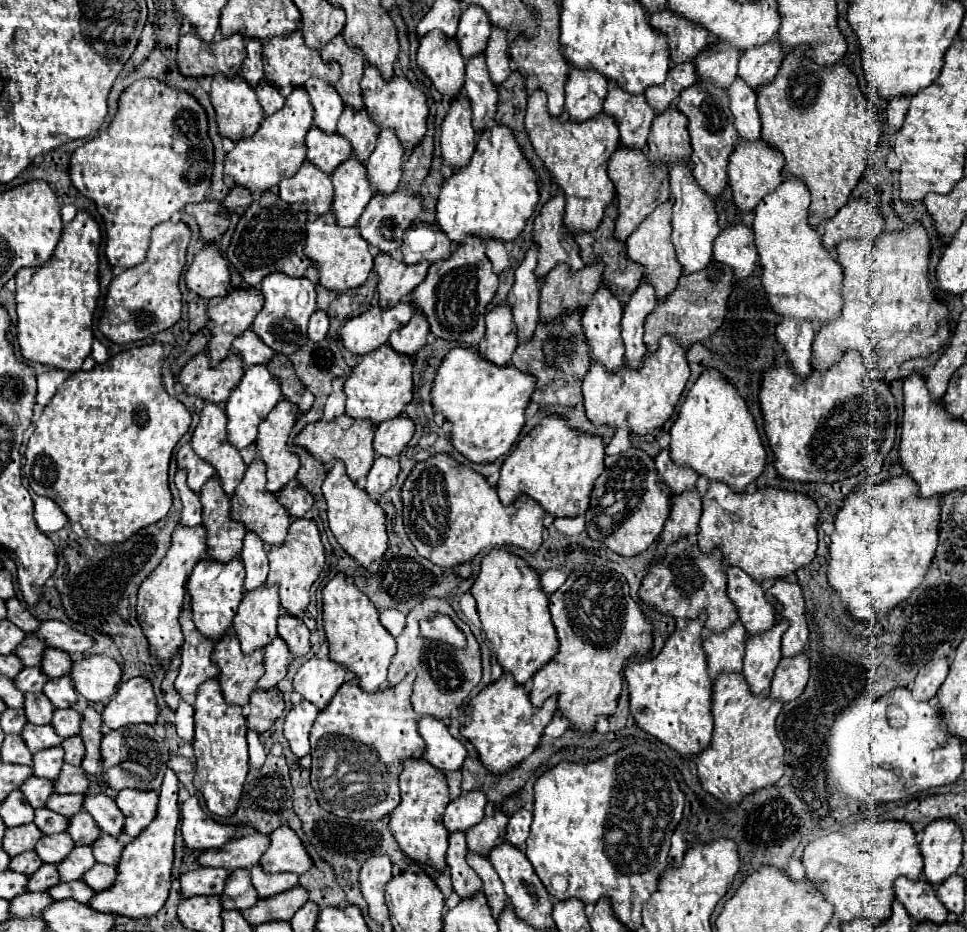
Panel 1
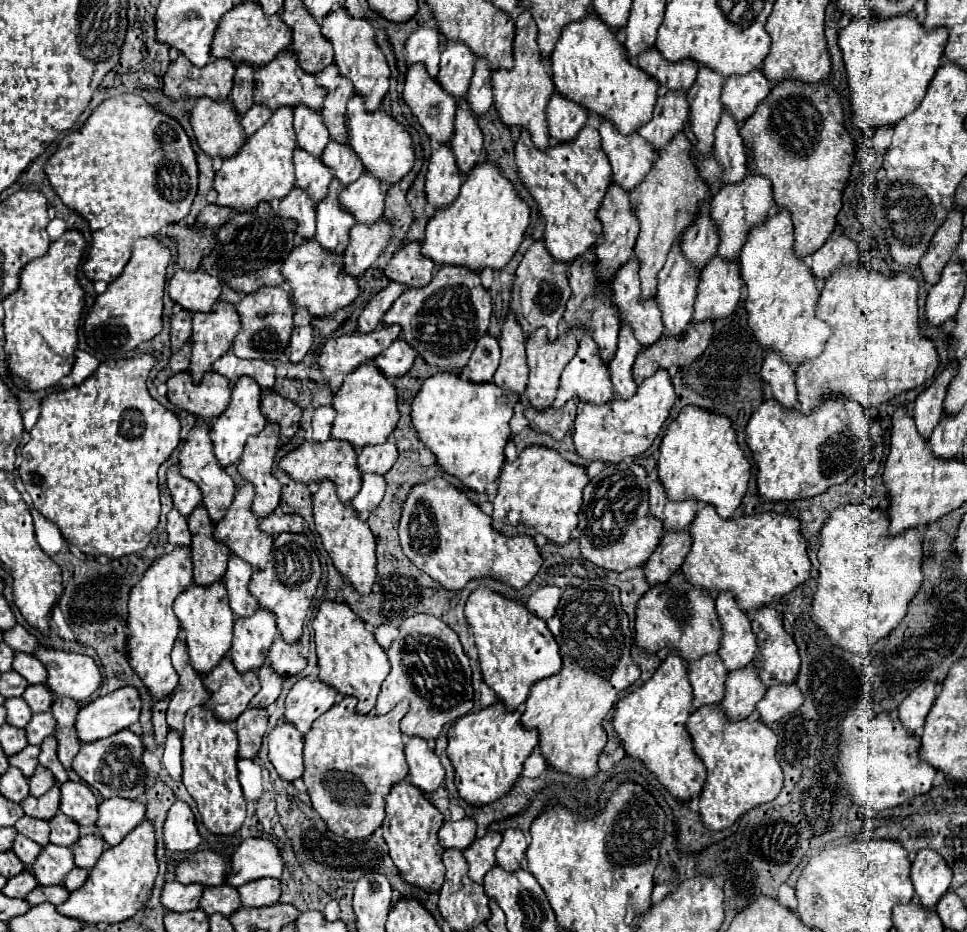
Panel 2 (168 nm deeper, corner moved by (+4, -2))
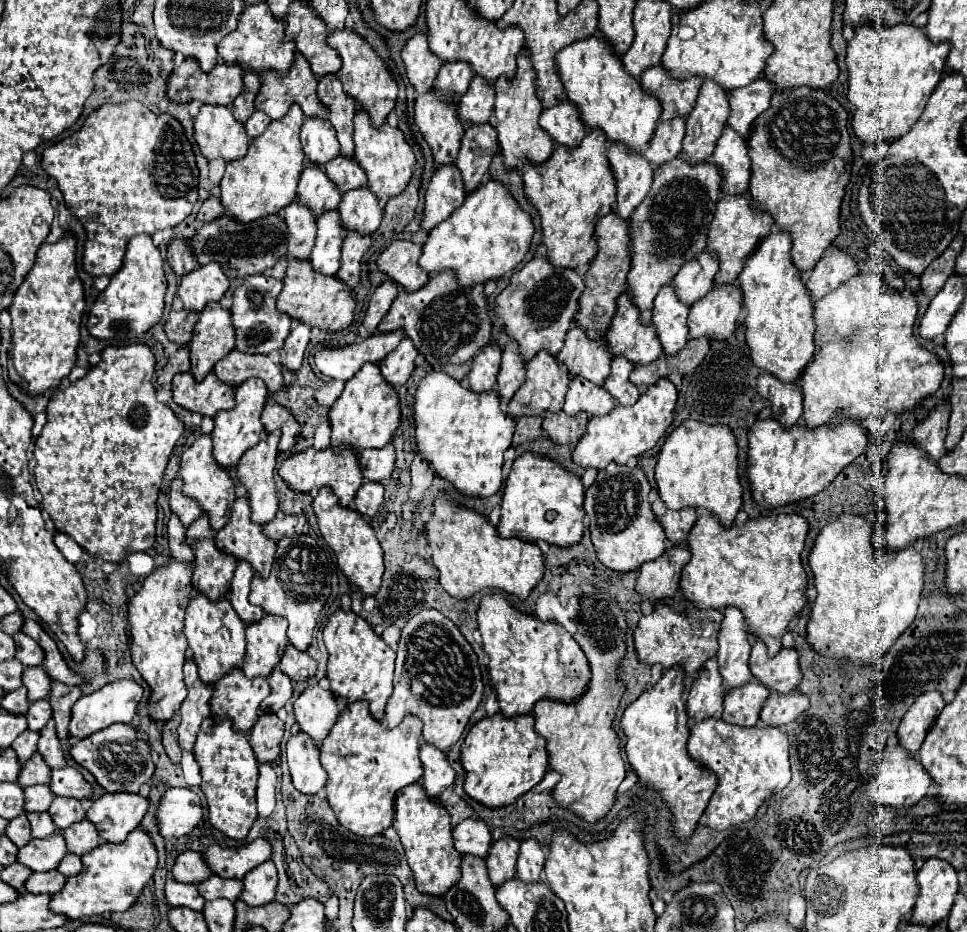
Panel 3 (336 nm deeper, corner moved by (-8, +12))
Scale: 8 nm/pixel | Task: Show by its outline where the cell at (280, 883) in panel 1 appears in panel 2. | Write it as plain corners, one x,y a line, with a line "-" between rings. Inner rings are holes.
261,878
237,888
245,908
259,908
275,904
281,898
281,882
277,878

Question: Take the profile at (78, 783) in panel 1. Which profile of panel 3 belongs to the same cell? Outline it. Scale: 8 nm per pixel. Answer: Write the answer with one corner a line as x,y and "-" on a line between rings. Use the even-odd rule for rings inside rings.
35,752
33,758
29,758
29,762
25,762
21,766
21,774
19,774
17,784
21,788
35,786
35,784
47,784
49,782
49,774
51,774
51,768
45,766
45,760
41,758
41,754

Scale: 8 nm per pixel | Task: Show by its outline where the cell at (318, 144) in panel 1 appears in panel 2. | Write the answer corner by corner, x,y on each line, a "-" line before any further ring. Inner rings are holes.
295,148
293,162
295,162
297,186
309,190
309,194
313,196
313,202
323,200
323,196
327,196
333,170
321,160
321,156
313,156
303,148

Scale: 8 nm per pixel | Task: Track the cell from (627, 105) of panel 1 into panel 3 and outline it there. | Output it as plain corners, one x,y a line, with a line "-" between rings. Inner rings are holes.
613,144
609,146
607,160
615,176
615,188
617,188
615,214
621,220
627,220
633,214
633,210
643,202
643,198
651,188
653,166
645,162
643,154
637,154
637,158
633,158
631,154
625,154
621,146

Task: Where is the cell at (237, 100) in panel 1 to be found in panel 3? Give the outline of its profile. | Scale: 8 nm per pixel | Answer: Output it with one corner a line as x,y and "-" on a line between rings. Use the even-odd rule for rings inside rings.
201,106
193,122
195,142
209,162
213,158
231,162
247,154
249,138
243,124
233,118
229,106

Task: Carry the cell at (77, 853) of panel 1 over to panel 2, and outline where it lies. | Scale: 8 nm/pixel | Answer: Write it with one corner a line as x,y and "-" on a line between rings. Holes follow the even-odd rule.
47,844
37,862
31,864
31,872
37,876
39,884
53,886
61,884
63,878
73,870
73,866
73,852
69,848

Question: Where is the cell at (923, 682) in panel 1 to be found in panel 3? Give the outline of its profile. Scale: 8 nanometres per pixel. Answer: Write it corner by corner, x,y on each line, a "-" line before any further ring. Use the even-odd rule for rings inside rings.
925,692
907,710
907,714
903,716
897,728
897,740
909,754
919,752
929,728
933,726
933,722
937,720
937,714
941,714
943,708
945,708
945,702
939,692

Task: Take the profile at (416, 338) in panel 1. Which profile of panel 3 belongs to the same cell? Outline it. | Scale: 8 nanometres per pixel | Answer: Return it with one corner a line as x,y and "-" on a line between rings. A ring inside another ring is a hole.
403,338
401,344
379,362
381,376
391,386
403,386
415,368
415,358
417,350
413,350
413,342
409,342
409,338

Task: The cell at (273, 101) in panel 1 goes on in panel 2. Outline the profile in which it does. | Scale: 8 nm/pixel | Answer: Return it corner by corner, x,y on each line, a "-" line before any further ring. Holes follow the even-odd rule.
253,104
243,116
241,116
241,126
245,128
247,136
251,136
253,132
257,132
269,118
271,118
271,110
261,106
261,104

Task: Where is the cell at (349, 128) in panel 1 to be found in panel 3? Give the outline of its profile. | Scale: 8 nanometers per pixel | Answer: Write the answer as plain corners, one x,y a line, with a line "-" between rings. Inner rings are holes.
337,156
333,162
325,164
325,174
341,194
365,186
365,172
357,166
357,162
353,162
353,158

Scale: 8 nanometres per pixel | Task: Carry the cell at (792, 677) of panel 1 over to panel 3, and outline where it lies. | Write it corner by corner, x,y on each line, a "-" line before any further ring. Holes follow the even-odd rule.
797,690
789,694
771,694
763,706
761,722
767,726
785,726
797,720
809,708
809,698

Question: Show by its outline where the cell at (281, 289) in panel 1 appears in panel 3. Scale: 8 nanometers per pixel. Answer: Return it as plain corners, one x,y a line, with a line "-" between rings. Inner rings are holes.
253,274
243,280
233,292
231,306
231,326
235,328
235,350
245,354
271,354
279,350
289,336
291,318
275,310
275,298
281,292
283,282
269,278
265,274

